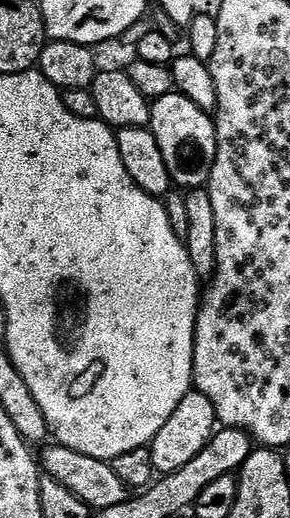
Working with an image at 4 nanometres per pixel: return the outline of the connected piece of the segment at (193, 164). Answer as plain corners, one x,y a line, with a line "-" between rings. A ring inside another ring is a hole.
173,93
152,103
150,130
154,133
154,141
158,141
158,149
162,149
162,158
166,160
166,169
170,169
173,184
180,189
203,188
214,169
216,156
213,116
198,109
198,105
184,95

